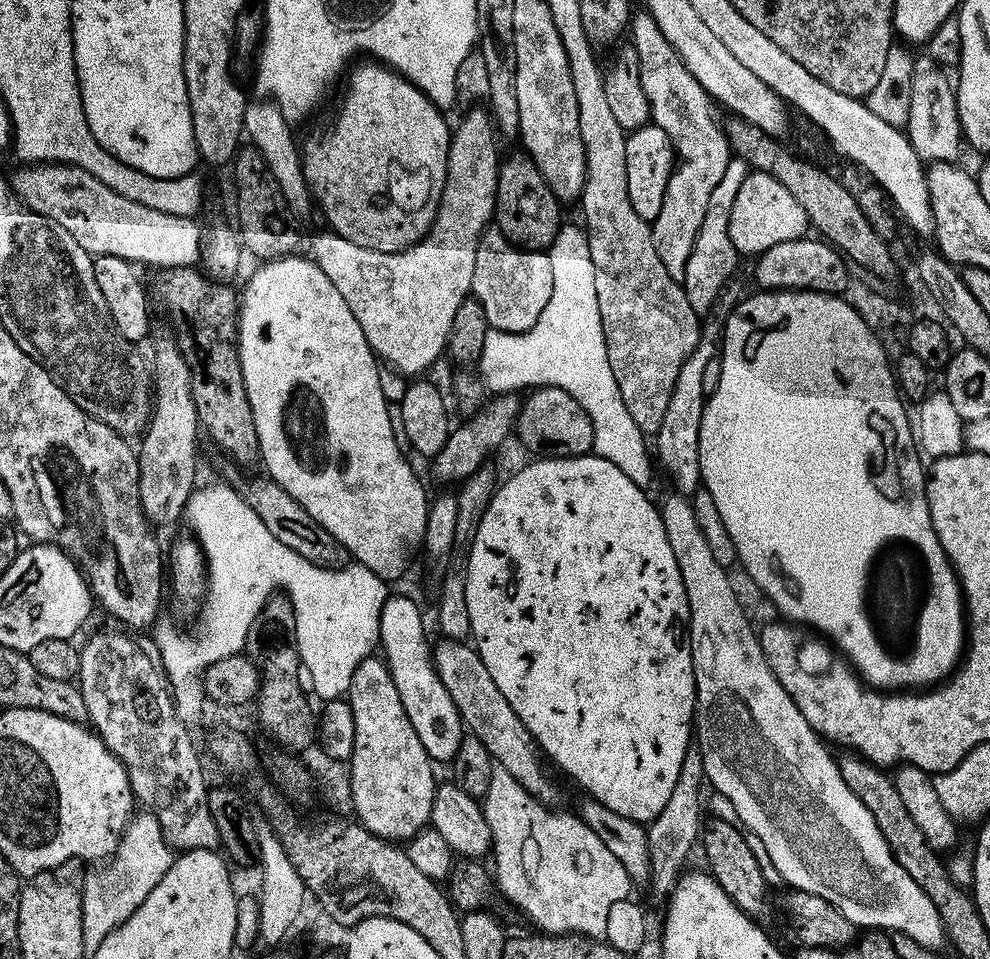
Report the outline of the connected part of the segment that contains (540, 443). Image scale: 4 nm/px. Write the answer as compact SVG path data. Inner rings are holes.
M551 386L537 387L523 397L514 432L530 451L536 452L532 454L540 458L586 456L592 452L594 442L594 426L584 407L566 388Z

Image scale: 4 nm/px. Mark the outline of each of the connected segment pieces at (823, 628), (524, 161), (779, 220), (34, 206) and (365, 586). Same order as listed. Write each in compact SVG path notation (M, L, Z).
M760 290L757 296L745 295L731 309L732 312L722 324L722 374L718 378L718 390L714 390L712 396L707 397L702 414L702 430L700 431L700 479L703 487L710 490L714 498L714 506L718 506L718 514L722 514L722 522L726 522L726 530L730 530L730 538L734 538L736 555L739 563L744 563L746 571L752 575L752 580L772 599L772 604L785 616L783 619L797 620L800 624L809 624L812 628L817 628L820 632L825 632L838 647L849 664L858 673L859 679L865 685L877 690L920 690L925 686L935 686L946 677L950 676L953 670L959 665L962 653L966 648L966 605L962 599L962 589L956 573L952 571L952 564L946 558L942 546L938 542L938 534L934 534L934 526L930 518L928 509L928 499L926 498L926 464L922 456L912 456L912 440L908 437L914 433L914 424L910 419L910 412L904 409L905 401L902 393L897 387L897 378L893 365L888 364L888 352L884 349L884 344L875 336L874 328L863 321L863 318L856 312L854 306L850 305L836 294L827 292L809 292L807 290Z
M517 150L501 161L493 219L500 232L512 244L526 248L530 252L547 251L562 225L560 208L562 208L560 201L525 153Z
M749 171L746 182L742 182L738 190L738 198L734 198L734 210L730 210L730 242L734 242L741 257L756 258L778 242L799 240L809 228L806 210L797 208L794 194L790 194L778 178L765 172Z
M32 164L11 173L12 191L16 193L28 208L43 217L57 222L78 246L93 256L122 257L135 264L150 264L162 268L186 268L198 264L201 259L202 228L197 219L188 216L164 214L158 210L150 210L148 206L131 202L122 194L117 194L110 187L98 181L98 178L80 167L57 164Z
M215 483L209 488L197 487L186 509L186 521L192 527L191 535L199 542L206 561L206 595L202 600L204 609L200 612L200 620L204 623L204 629L200 632L201 642L208 648L243 649L247 631L256 615L273 593L283 589L283 584L289 580L292 589L287 589L286 595L293 604L295 645L303 671L307 679L308 676L312 679L312 688L321 696L321 701L341 699L348 691L355 668L363 659L371 657L379 645L379 620L382 606L390 595L389 585L359 562L339 568L323 568L302 558L302 554L290 550L290 546L282 546L282 542L278 542L274 534L266 530L266 522L254 514L250 505L230 485Z

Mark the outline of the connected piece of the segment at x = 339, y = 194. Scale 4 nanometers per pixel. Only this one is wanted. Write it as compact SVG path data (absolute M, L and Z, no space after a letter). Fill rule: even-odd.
M379 62L368 63L372 64L360 64L352 73L347 73L348 89L332 125L317 140L309 142L308 156L306 152L303 161L305 182L311 199L324 211L331 231L363 248L403 252L424 239L436 217L448 173L450 132L436 125L442 116L441 109L416 85ZM403 112L409 112L416 119L417 128L396 128Z

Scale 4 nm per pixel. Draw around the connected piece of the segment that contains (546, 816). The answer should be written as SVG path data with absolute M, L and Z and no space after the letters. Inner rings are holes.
M499 766L493 767L492 777L490 778L490 790L482 798L482 807L484 809L484 817L490 826L490 834L492 835L491 855L496 855L496 868L494 867L494 880L498 885L499 895L505 896L510 903L516 908L521 908L534 923L537 929L543 930L548 934L579 934L581 936L590 936L593 938L603 937L606 930L606 918L610 915L610 906L614 906L614 902L629 899L630 881L626 870L622 866L622 862L618 862L618 858L614 858L614 854L610 854L610 850L606 850L606 846L602 842L602 838L598 838L598 834L594 834L594 830L590 830L575 815L567 816L564 812L551 812L547 803L541 802L532 796L519 784L514 778L514 774L510 774L510 770Z

